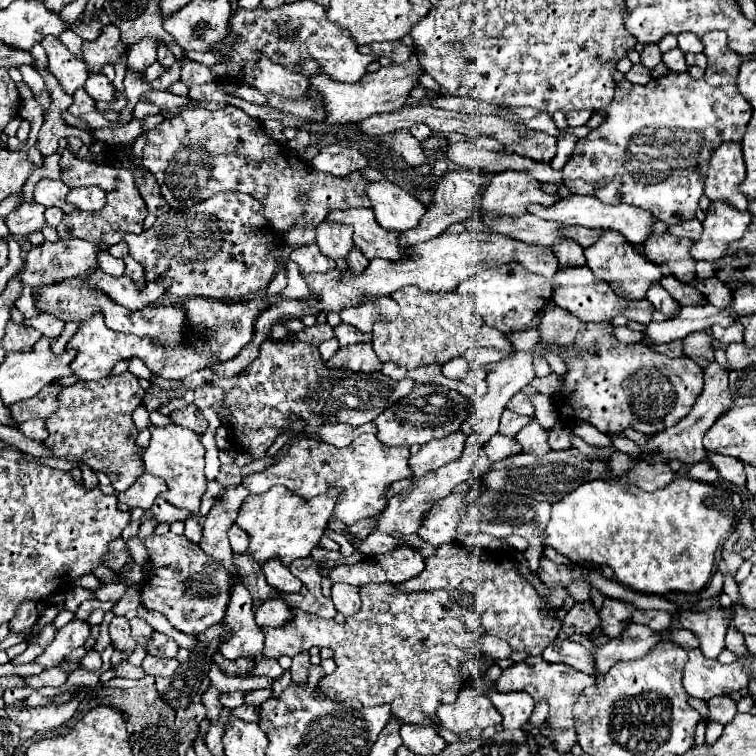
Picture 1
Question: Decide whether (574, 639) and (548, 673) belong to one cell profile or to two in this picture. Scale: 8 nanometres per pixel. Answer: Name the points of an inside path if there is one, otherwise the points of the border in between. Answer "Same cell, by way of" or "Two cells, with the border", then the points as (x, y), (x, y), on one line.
Two cells, with the border (542, 655), (543, 660), (546, 660), (547, 662), (567, 664), (568, 667), (575, 668), (576, 671), (581, 671), (585, 674), (596, 677)

